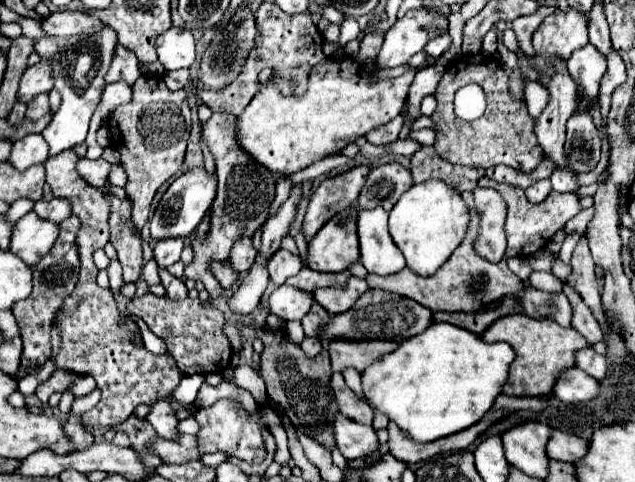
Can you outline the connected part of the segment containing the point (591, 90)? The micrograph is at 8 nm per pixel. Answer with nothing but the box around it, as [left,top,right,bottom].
[567,44,607,114]

